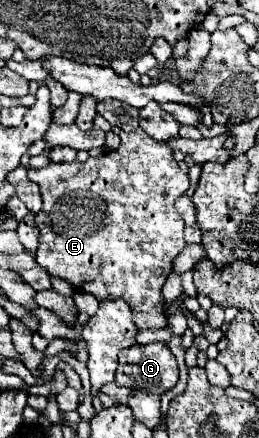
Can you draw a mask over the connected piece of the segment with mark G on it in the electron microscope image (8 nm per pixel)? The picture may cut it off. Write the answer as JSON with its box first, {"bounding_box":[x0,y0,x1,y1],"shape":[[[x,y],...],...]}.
{"bounding_box":[116,342,178,394],"shape":[[[164,342],[126,348],[118,356],[118,364],[116,382],[134,386],[140,392],[164,394],[178,382],[176,358]]]}

